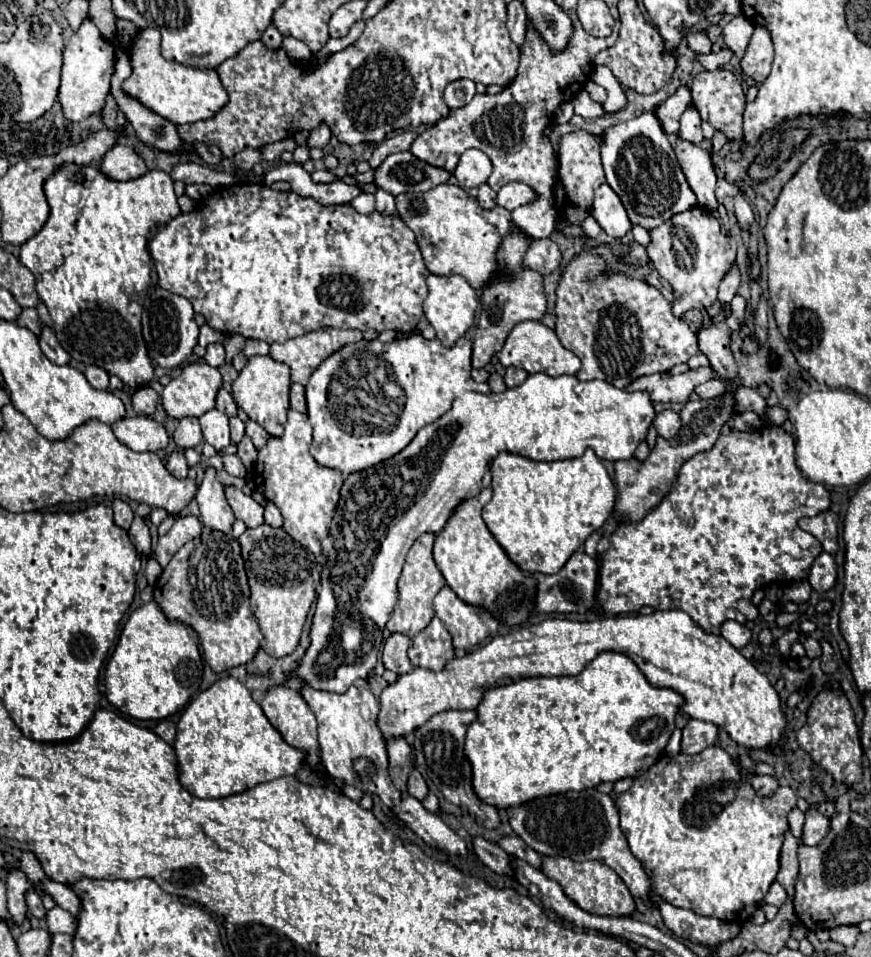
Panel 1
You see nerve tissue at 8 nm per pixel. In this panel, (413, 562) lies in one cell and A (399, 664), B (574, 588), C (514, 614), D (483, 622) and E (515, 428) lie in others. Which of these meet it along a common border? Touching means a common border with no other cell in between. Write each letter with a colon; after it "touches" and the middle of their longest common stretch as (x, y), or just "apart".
A: touches (402, 633)
B: apart
C: touches (435, 563)
D: touches (434, 598)
E: touches (401, 572)

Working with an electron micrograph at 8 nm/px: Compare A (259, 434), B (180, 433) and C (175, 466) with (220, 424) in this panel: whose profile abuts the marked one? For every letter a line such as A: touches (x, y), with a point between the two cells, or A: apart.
A: apart
B: touches (201, 429)
C: apart

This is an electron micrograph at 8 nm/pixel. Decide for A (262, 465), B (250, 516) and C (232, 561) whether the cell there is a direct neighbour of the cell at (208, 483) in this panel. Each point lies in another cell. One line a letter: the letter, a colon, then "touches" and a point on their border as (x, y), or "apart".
A: apart
B: touches (228, 502)
C: touches (216, 529)

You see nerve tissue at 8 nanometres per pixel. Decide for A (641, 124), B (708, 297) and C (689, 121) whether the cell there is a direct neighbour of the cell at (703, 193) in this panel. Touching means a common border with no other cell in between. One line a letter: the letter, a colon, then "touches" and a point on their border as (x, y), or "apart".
A: touches (685, 177)
B: touches (704, 208)
C: touches (688, 141)

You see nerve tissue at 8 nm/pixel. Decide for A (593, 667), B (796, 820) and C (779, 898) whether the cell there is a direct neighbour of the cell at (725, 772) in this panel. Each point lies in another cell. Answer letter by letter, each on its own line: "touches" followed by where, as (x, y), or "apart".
A: touches (650, 766)
B: touches (787, 816)
C: touches (767, 891)

